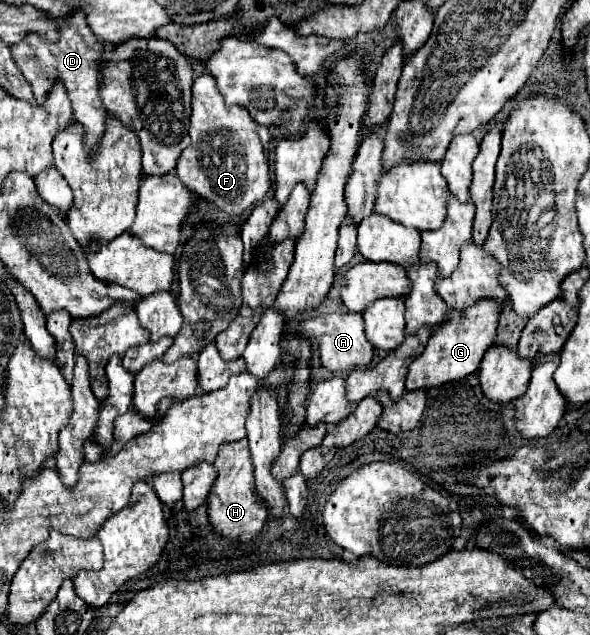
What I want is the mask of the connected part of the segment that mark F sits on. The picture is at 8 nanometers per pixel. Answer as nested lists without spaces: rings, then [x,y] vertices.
[[[203,72],[193,82],[191,146],[177,162],[177,176],[195,194],[203,196],[229,216],[237,218],[257,206],[271,188],[269,178],[269,130],[257,124],[239,104],[225,104],[211,74]]]

